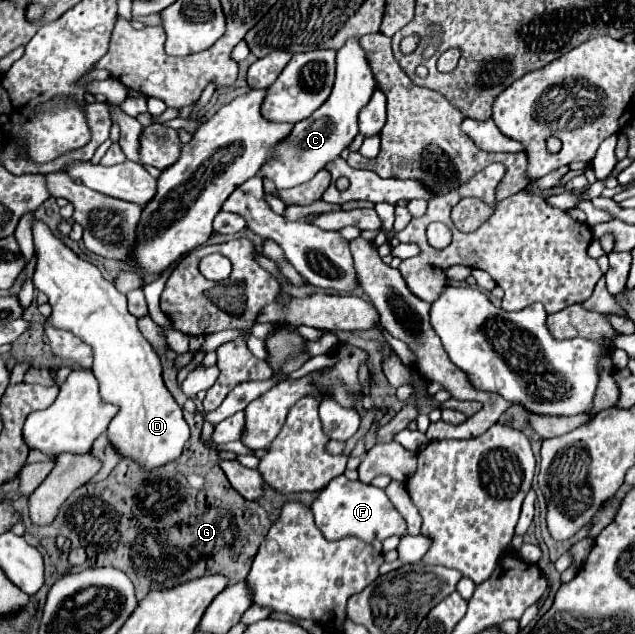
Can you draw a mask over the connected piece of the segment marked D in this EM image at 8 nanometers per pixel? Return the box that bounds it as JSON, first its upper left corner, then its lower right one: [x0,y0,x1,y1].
[31,219,191,471]

